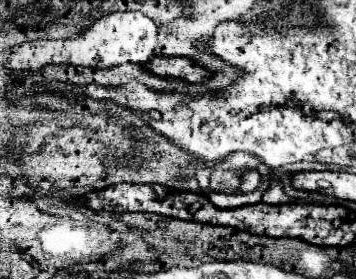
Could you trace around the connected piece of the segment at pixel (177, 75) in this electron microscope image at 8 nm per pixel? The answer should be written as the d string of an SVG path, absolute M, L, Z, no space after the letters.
M156 57L154 61L146 63L146 69L150 69L152 73L160 75L160 77L170 77L170 79L184 79L188 83L202 83L206 79L210 79L210 73L192 65L188 59L162 59Z

